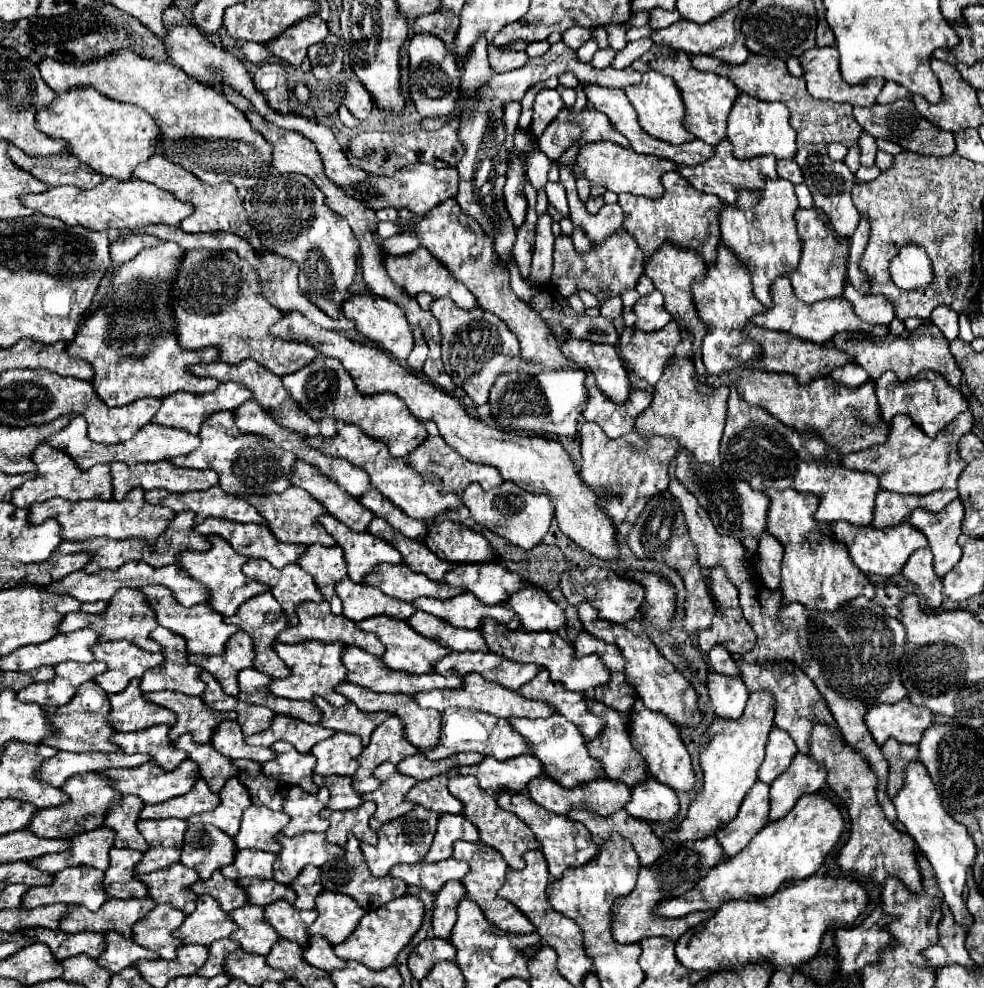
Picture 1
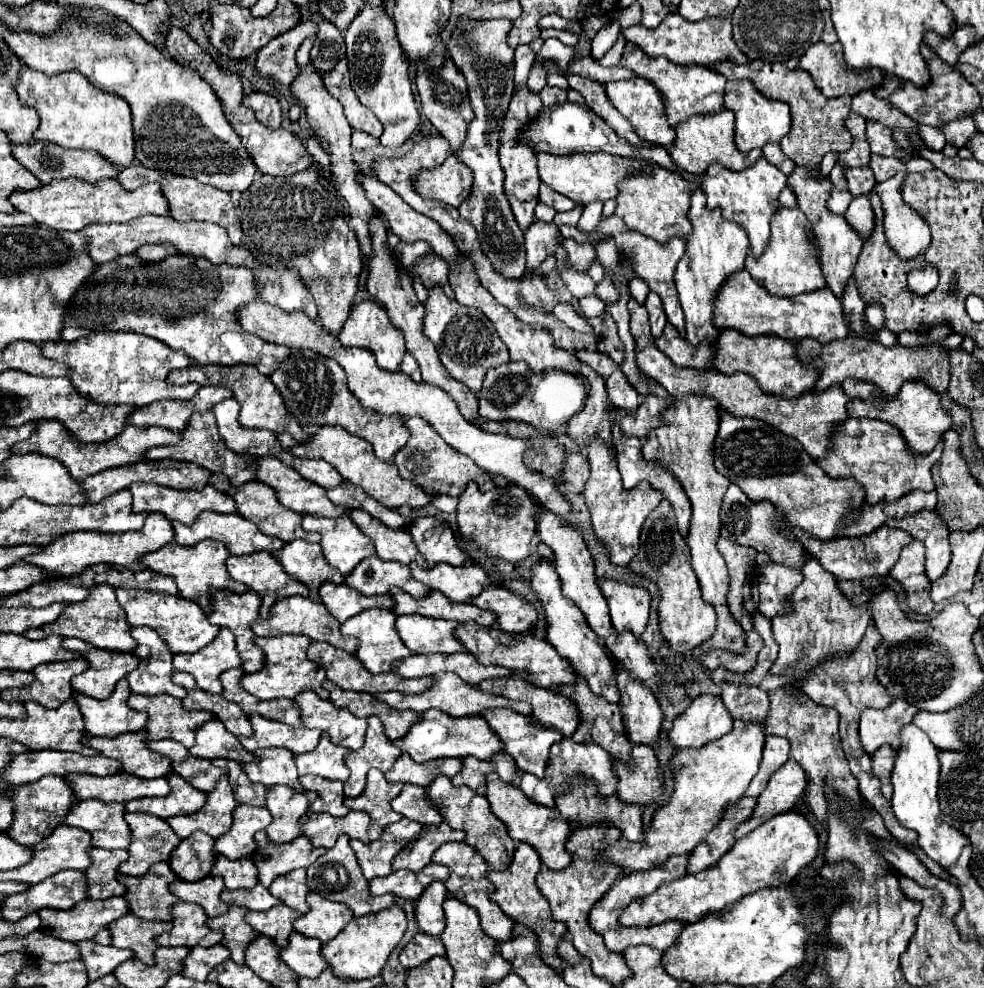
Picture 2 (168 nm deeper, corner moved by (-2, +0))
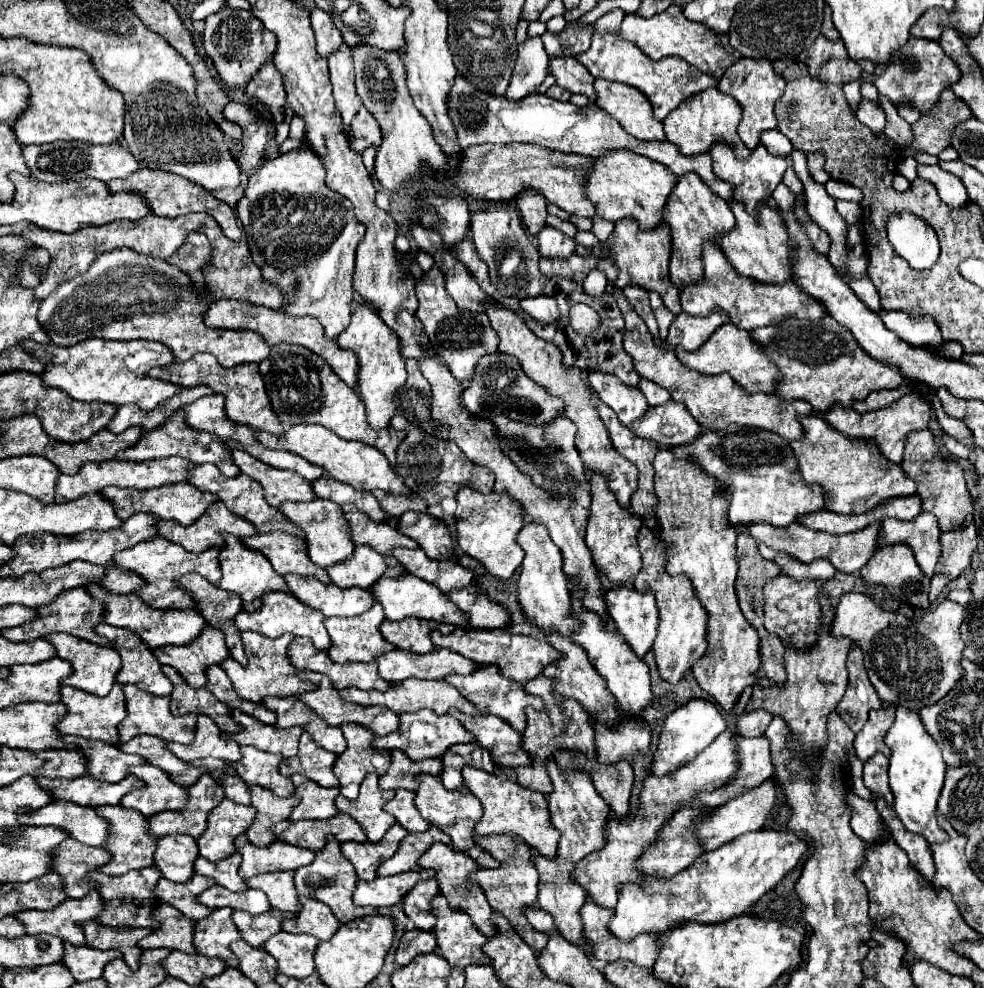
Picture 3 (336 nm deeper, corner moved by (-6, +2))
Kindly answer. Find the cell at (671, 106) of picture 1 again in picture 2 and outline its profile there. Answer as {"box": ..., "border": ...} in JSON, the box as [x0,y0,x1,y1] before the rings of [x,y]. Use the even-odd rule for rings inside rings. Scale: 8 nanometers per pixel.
{"box":[604,78,676,146],"border":[[[632,78],[632,80],[618,80],[618,82],[608,82],[604,84],[608,100],[614,104],[614,108],[632,124],[634,132],[650,142],[650,144],[660,144],[660,146],[670,146],[676,138],[676,132],[672,126],[668,126],[668,120],[664,118],[664,102],[658,94],[658,90],[650,84],[644,82],[642,78]]]}

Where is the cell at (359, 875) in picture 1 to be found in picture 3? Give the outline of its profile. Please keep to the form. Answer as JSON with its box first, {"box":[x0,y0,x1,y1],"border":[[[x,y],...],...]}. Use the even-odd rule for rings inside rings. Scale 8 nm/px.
{"box":[294,838,376,924],"border":[[[330,838],[330,842],[326,844],[324,850],[316,852],[316,858],[312,864],[298,868],[296,876],[294,876],[294,884],[296,884],[298,894],[308,896],[308,898],[316,898],[316,900],[328,904],[342,924],[348,920],[356,920],[356,918],[362,918],[362,916],[376,912],[376,908],[360,908],[360,906],[352,904],[352,892],[356,890],[356,882],[358,882],[356,870],[352,868],[352,862],[344,860],[344,854],[340,852],[340,842],[336,842],[334,838]]]}

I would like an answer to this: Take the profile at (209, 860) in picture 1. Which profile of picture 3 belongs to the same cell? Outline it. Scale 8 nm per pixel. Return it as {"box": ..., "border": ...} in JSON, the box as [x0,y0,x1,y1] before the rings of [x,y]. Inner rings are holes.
{"box":[154,836,198,882],"border":[[[164,836],[158,840],[154,864],[162,870],[164,878],[172,882],[188,882],[196,874],[194,860],[198,854],[192,836]]]}

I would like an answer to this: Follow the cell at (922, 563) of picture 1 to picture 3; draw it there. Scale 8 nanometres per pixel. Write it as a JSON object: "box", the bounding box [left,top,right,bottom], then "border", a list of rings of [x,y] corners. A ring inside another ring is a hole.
{"box":[860,544,930,610],"border":[[[888,544],[888,548],[880,548],[872,556],[872,560],[860,570],[860,574],[866,582],[884,584],[888,588],[888,592],[904,604],[910,604],[910,606],[922,608],[922,610],[930,608],[930,600],[928,600],[930,578],[924,576],[924,572],[920,572],[920,566],[916,564],[916,558],[912,556],[912,548],[908,548],[904,544]]]}

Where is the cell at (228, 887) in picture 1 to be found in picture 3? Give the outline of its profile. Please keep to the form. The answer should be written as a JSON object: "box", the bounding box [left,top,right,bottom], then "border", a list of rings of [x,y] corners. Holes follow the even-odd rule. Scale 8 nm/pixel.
{"box":[156,876,216,920],"border":[[[194,876],[188,882],[176,884],[166,878],[160,878],[156,884],[156,898],[158,902],[172,904],[178,908],[184,916],[192,920],[202,920],[204,916],[210,916],[214,908],[204,908],[204,904],[196,904],[196,896],[208,888],[212,888],[216,882],[204,878],[204,876]]]}

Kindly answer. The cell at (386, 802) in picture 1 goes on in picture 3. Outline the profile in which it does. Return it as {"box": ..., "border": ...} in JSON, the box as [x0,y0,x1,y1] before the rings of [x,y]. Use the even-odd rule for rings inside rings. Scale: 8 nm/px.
{"box":[336,772,394,842],"border":[[[370,772],[360,786],[360,796],[356,800],[344,800],[344,796],[338,796],[336,808],[340,812],[350,814],[356,822],[360,822],[370,842],[380,842],[386,830],[394,824],[392,816],[384,812],[384,804],[392,796],[394,796],[392,790],[382,790],[378,786],[378,774]]]}

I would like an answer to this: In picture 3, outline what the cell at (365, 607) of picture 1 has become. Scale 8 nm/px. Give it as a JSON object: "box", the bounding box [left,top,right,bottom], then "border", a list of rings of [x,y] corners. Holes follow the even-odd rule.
{"box":[284,576,376,616],"border":[[[286,576],[284,580],[300,602],[320,610],[324,616],[358,616],[372,608],[372,602],[376,602],[376,598],[370,596],[370,590],[344,590],[336,584],[322,584],[314,576]]]}

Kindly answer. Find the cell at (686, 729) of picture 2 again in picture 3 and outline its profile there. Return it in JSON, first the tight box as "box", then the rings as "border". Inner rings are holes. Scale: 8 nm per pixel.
{"box":[650,698,726,776],"border":[[[692,698],[690,702],[678,706],[664,722],[664,728],[660,732],[658,750],[654,754],[654,766],[652,766],[650,774],[662,776],[662,774],[674,772],[676,768],[692,762],[724,730],[726,730],[726,720],[720,716],[718,708],[712,702],[702,700],[702,698]]]}

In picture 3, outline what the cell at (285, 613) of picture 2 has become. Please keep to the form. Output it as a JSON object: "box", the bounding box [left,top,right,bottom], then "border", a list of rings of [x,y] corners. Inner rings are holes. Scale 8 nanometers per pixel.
{"box":[236,592,330,650],"border":[[[268,592],[262,596],[262,608],[254,614],[248,612],[240,612],[240,616],[236,616],[236,626],[244,632],[244,630],[252,630],[258,632],[262,636],[268,638],[278,638],[284,632],[290,632],[294,636],[308,636],[312,640],[312,644],[318,650],[328,650],[330,648],[330,636],[324,628],[324,616],[320,616],[320,612],[316,612],[314,608],[308,608],[306,604],[302,604],[296,596],[288,594],[288,592]]]}

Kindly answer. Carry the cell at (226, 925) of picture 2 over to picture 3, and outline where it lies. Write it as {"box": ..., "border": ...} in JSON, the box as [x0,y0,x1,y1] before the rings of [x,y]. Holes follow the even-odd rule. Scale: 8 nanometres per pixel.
{"box":[194,908,240,968],"border":[[[218,908],[208,918],[196,922],[194,946],[204,956],[218,956],[226,966],[236,968],[236,956],[232,956],[230,944],[240,940],[236,924],[232,924],[232,908]]]}

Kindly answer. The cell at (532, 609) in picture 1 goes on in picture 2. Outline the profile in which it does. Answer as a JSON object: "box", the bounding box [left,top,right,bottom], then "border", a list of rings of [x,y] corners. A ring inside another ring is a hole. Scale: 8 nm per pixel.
{"box":[468,584,538,632],"border":[[[490,584],[488,590],[482,590],[482,594],[470,598],[468,602],[482,610],[494,612],[494,626],[498,624],[498,628],[506,632],[528,632],[538,620],[536,610],[528,602],[516,598],[516,594],[508,594],[502,586]]]}

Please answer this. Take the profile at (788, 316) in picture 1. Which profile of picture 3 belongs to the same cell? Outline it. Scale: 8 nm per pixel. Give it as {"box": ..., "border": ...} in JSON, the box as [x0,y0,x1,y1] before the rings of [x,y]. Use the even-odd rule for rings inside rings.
{"box":[680,242,828,332],"border":[[[714,242],[704,244],[704,282],[692,284],[692,286],[680,290],[680,304],[682,304],[682,310],[692,316],[708,316],[714,310],[720,310],[728,316],[728,320],[732,324],[736,324],[738,328],[748,330],[748,332],[762,328],[762,326],[772,326],[772,322],[780,324],[786,318],[820,320],[820,318],[828,316],[826,308],[822,304],[818,304],[818,300],[814,300],[812,296],[802,292],[792,282],[774,286],[774,284],[760,284],[756,280],[742,278],[732,268],[732,264],[724,256],[724,252]]]}

